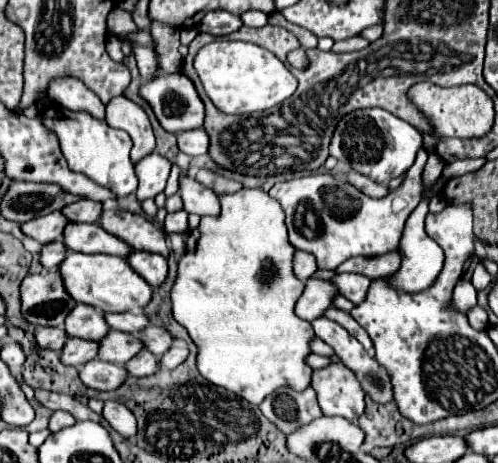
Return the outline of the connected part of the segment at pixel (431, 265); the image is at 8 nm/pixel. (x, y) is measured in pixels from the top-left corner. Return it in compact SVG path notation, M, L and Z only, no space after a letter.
M429 191L429 195L425 195L425 199L421 201L421 205L417 207L417 211L411 213L411 217L407 219L405 223L405 231L403 231L403 239L401 239L401 255L403 255L403 261L401 261L401 267L399 271L395 271L393 275L387 277L387 281L391 283L393 289L397 291L407 291L407 293L415 293L415 291L423 291L425 287L429 287L437 275L441 273L441 267L443 267L443 261L445 261L445 253L443 249L425 233L425 215L429 213L427 209L427 203L429 199L433 197L433 193Z

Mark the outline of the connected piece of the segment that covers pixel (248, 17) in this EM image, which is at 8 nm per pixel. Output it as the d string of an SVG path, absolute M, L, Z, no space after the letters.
M249 11L249 13L241 15L241 19L249 27L263 27L263 25L267 25L267 15L259 13L259 11Z

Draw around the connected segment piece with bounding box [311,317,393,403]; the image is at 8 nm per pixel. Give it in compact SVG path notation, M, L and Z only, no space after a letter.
M319 317L313 323L315 335L323 339L327 345L331 345L337 353L337 357L343 361L345 367L349 367L365 393L377 401L377 403L389 403L393 399L393 387L389 375L379 367L379 363L361 347L353 335L349 335L339 323L333 323L331 319Z

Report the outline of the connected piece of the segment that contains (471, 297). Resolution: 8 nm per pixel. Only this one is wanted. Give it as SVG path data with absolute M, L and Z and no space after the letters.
M461 277L453 291L453 307L457 307L457 311L461 313L467 313L475 305L477 305L477 291L471 281Z

